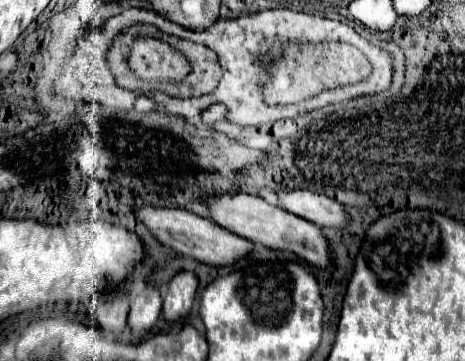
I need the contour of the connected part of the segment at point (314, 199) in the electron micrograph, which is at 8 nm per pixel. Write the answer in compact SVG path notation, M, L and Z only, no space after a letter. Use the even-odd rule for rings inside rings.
M276 190L276 200L280 206L284 206L284 210L316 226L340 228L350 222L350 216L340 202L322 194L314 194L310 190Z

